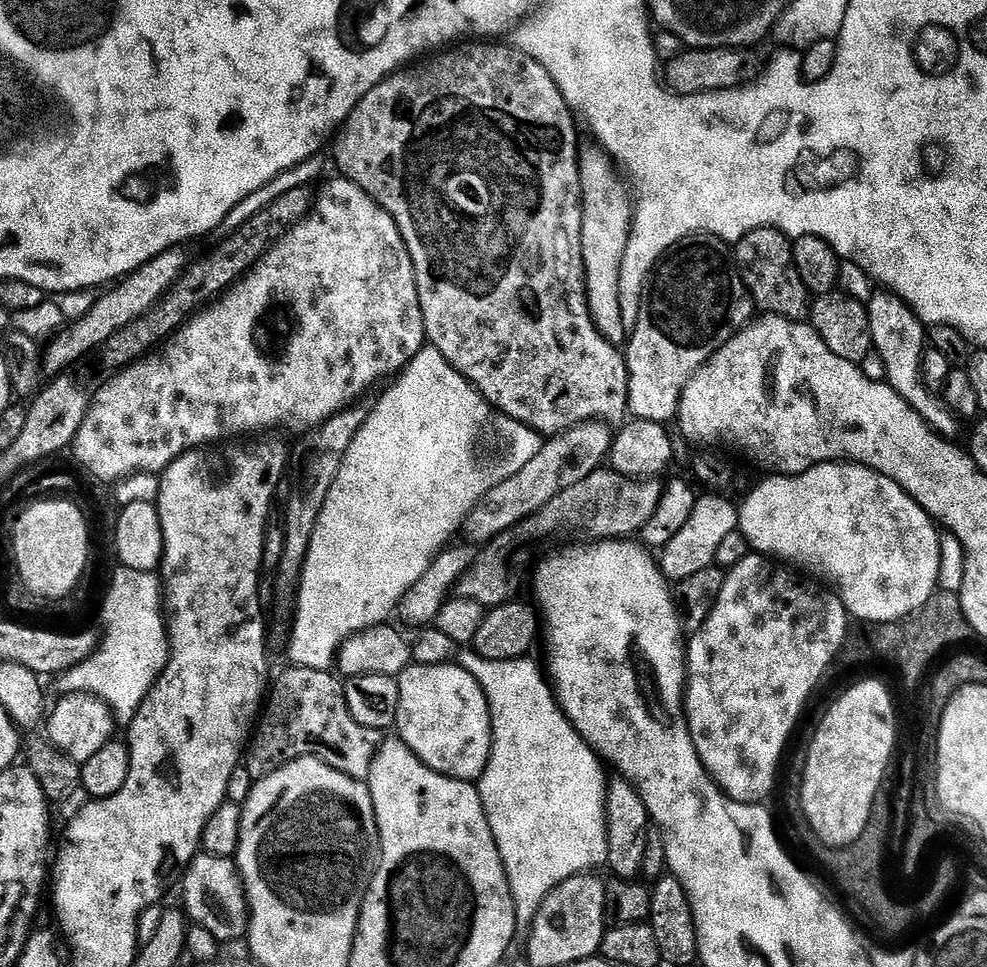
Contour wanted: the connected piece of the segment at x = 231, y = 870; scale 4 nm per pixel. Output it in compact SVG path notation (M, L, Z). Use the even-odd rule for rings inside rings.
M198 854L183 869L183 876L182 908L195 927L210 930L217 942L247 937L250 919L248 894L244 891L244 882L240 879L240 869L236 867L235 859Z

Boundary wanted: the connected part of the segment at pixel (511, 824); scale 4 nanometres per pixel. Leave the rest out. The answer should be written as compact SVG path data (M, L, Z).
M464 646L459 649L458 652L458 663L461 668L464 668L468 673L470 673L474 679L478 682L478 686L482 686L482 690L486 694L486 702L488 703L488 709L490 710L490 718L492 719L492 753L488 759L488 765L484 773L480 775L478 781L478 787L480 790L480 797L482 798L482 806L486 810L486 818L490 822L490 830L494 834L494 842L498 846L500 851L500 857L504 863L504 868L508 872L508 881L510 882L510 890L512 891L512 897L516 903L516 922L520 926L531 925L532 919L536 917L536 911L540 908L540 903L548 897L550 892L553 892L562 882L569 880L571 876L578 876L581 874L591 873L593 870L600 870L596 868L604 868L608 862L608 785L609 781L604 780L604 771L606 771L605 765L602 763L601 757L597 756L595 752L592 751L592 747L587 744L582 737L576 732L576 728L572 725L566 717L564 717L564 712L560 709L560 705L557 704L553 689L550 687L549 681L546 679L545 673L542 671L538 665L532 661L532 658L521 658L519 660L503 660L502 662L494 662L490 658L482 658L476 652L472 651L471 647Z

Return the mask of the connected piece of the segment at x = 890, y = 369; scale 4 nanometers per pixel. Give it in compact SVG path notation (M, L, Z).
M891 290L880 293L866 304L870 318L870 334L875 352L881 356L886 368L886 382L908 403L917 414L936 432L945 438L955 437L958 417L944 404L937 393L924 385L920 374L920 363L926 347L926 325L912 313L912 308L901 296Z

